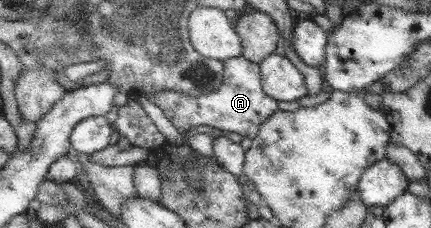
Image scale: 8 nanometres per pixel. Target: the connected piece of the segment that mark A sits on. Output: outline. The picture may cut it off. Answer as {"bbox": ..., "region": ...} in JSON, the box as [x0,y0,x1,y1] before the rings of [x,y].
{"bbox":[152,55,279,139],"region":[[[245,55],[226,62],[225,82],[219,90],[211,94],[186,95],[181,91],[164,90],[153,94],[152,102],[158,105],[174,126],[182,133],[189,132],[195,126],[213,126],[227,132],[237,132],[243,137],[256,139],[262,126],[277,114],[279,99],[267,94],[262,81],[262,66]]]}

